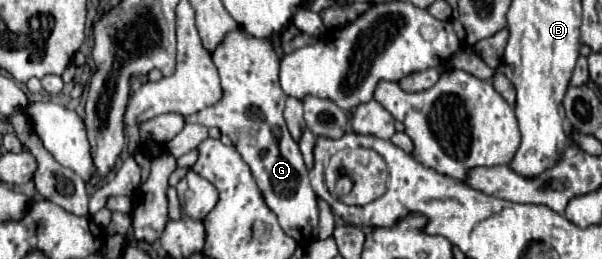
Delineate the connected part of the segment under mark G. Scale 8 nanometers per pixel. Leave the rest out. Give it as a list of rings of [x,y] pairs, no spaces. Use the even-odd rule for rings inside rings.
[[[235,28],[213,50],[213,62],[221,76],[223,98],[185,120],[207,128],[217,126],[221,134],[227,134],[241,158],[249,164],[257,186],[263,192],[267,206],[277,214],[281,228],[299,234],[291,236],[297,242],[309,240],[319,222],[317,196],[309,184],[307,166],[299,146],[291,138],[283,120],[287,96],[279,86],[279,56],[273,42],[269,38],[249,36],[249,32]]]

